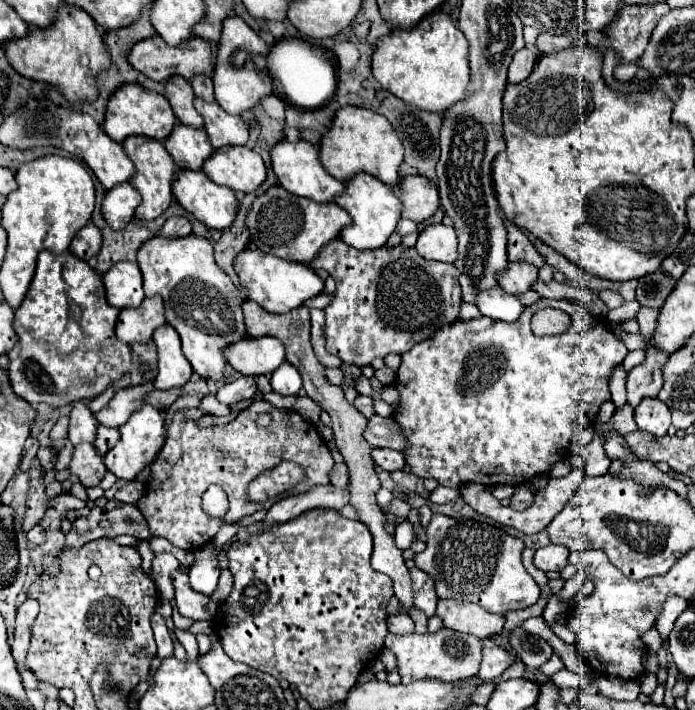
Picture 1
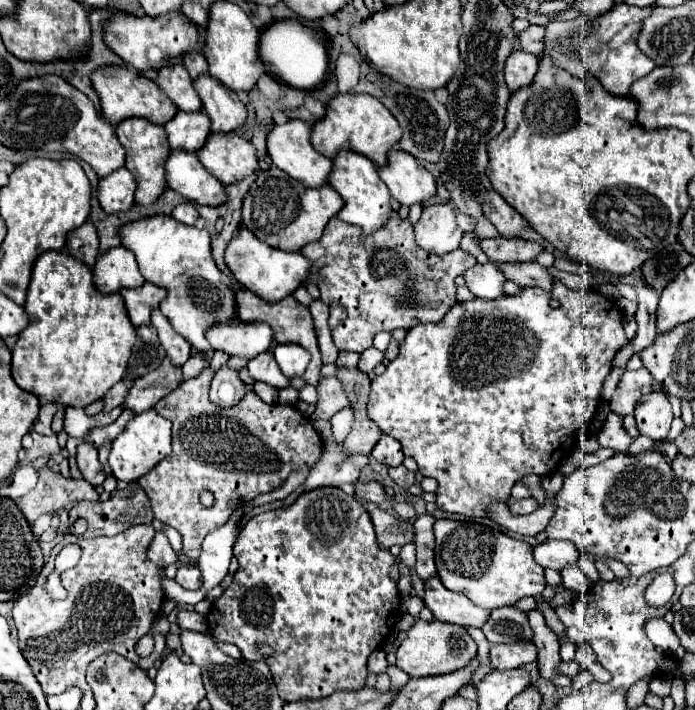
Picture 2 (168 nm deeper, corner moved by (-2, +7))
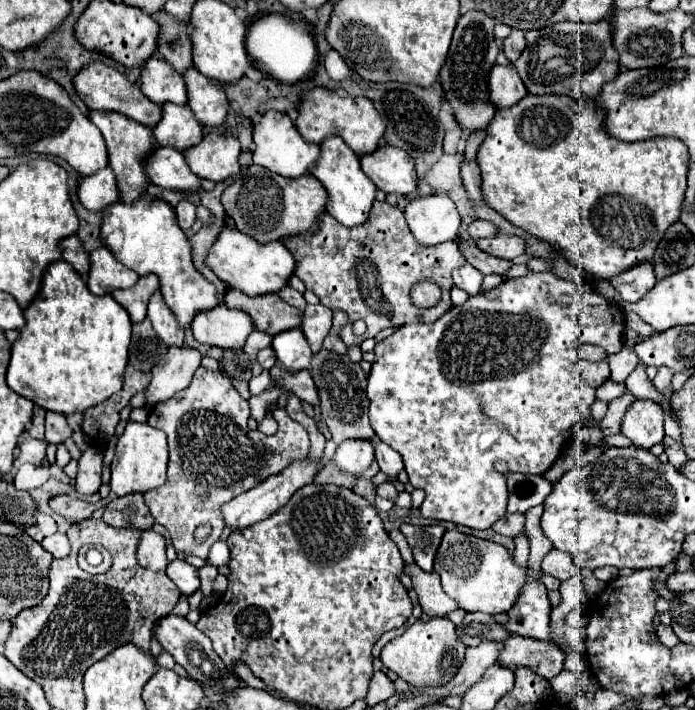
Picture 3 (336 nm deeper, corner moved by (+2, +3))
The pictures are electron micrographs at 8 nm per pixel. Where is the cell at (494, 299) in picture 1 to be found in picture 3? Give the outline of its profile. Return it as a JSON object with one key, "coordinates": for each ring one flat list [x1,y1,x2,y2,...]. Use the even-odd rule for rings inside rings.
{"coordinates":[[464,265,464,267,456,269,452,273,452,279,454,279,454,285,464,289,468,295,478,295,482,291,484,275,478,269,474,269,472,265]]}

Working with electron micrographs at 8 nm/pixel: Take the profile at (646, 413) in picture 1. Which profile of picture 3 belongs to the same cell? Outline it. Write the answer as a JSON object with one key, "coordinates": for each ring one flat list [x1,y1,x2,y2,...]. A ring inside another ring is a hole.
{"coordinates":[[650,399,634,401,624,415,622,433,642,449,660,443,664,439,664,409,660,403]]}

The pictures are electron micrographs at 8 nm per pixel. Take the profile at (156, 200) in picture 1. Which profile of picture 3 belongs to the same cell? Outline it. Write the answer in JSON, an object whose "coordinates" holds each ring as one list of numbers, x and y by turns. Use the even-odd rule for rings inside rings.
{"coordinates":[[90,111,90,121,104,135,104,141,106,141,106,147,108,147,110,167,112,167,116,179,118,179,118,185,120,185,120,199,124,203,134,203,144,193,144,189,148,185,144,161,154,151,152,129,132,121,130,117,122,117,120,113,114,113,114,111]]}

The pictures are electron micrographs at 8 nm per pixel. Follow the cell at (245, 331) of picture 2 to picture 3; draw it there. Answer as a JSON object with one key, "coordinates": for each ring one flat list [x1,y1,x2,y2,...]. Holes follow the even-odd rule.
{"coordinates":[[218,305,216,309,198,313,192,321,192,331,198,343,222,349,242,349,248,335,254,331,254,325,248,313]]}

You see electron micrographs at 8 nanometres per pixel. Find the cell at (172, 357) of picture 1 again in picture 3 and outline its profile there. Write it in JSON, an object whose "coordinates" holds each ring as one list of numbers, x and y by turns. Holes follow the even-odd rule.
{"coordinates":[[156,291,152,297,150,297,150,305,148,305,148,319,152,321,152,327,154,331,158,333,158,337,164,341,164,345,176,345,176,347,182,347,182,339,184,339,184,333,180,331,178,323,176,323,176,317,172,315,172,311,166,307,166,303,162,301,162,295,160,291]]}

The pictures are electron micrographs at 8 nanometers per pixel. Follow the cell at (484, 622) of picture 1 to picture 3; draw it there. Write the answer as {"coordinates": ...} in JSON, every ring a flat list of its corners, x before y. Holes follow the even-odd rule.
{"coordinates":[[404,565,404,573,412,579,414,591,418,593,422,611,428,617,446,617,448,613,460,609,456,601,452,601,440,585,438,573,426,573,418,565]]}

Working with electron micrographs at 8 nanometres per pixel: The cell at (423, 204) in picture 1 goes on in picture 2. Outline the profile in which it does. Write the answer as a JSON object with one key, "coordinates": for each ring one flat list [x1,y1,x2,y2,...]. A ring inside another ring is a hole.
{"coordinates":[[390,151,388,163,378,167,380,179,390,189,392,197,402,205,422,203,436,195,436,179,426,167,406,151]]}

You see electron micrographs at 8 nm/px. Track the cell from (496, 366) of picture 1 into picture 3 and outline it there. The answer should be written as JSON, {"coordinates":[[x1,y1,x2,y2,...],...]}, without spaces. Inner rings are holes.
{"coordinates":[[542,271,542,273,528,273,526,277,518,277,518,279,506,279,496,289,484,291,476,297,470,297,460,307,452,307,448,313,444,313,434,323,402,325,390,337,376,343,376,347,374,347,376,359,372,363,372,371,368,375,368,389,366,389,368,399,370,399,370,409,368,409,370,425,384,443,388,443,394,451,398,451,402,455,410,483,414,487,420,487,426,491,426,499,420,505,422,517,436,519,436,521,452,521,452,523,466,525,472,529,488,529,488,527,492,527,492,523,496,523,500,517,504,517,504,513,506,513,506,477,502,477,494,469,494,463,506,461,508,471,512,471,512,473,538,473,538,475,546,473,552,467,552,463,560,457,564,443,574,437,574,427,590,423,590,419,592,419,590,405,596,401,596,389,610,377,608,359,602,359,598,363,580,359,578,347,582,343,592,343,592,345,602,347,606,351,606,355,618,353,622,349,622,329,624,329,622,315,624,313,620,311,618,305,606,301,590,285,566,281,566,279,556,277,552,271],[494,313,496,313,496,323,494,323],[502,315,504,315,504,319,498,319],[502,321,504,321,504,327,502,327],[478,323,480,323,482,331,472,333,472,327,478,327]]}

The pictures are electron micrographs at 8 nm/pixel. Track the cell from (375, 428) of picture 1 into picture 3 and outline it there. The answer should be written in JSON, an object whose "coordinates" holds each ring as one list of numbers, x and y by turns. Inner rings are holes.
{"coordinates":[[322,349,312,357,310,375,320,391,320,411,332,433,334,443,348,439,374,441,376,433,368,423,368,397,366,397,366,375,358,363,352,363,348,355,336,355]]}

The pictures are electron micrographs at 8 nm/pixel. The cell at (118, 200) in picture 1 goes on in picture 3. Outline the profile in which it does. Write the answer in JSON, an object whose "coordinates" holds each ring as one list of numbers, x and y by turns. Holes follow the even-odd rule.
{"coordinates":[[100,169,98,173,90,177,82,177,78,183,78,197,84,207,90,211,102,211,108,205,114,205,120,201,116,175,112,175,112,169]]}

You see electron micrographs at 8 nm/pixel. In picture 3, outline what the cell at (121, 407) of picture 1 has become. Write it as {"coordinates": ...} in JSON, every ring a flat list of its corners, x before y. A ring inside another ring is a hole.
{"coordinates":[[170,347,168,353,164,355,164,359,152,369,152,381,150,381,148,389,144,391,146,393,146,405,154,407,160,401,168,401,178,391,188,387,190,381,192,381,194,371,200,367,200,359,202,359,202,355,196,349,190,349,190,347]]}

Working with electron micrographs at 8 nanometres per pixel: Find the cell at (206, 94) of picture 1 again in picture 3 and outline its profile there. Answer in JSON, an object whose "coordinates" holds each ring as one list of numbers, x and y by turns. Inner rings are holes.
{"coordinates":[[158,11,154,15,154,19,162,27,162,31,160,31,160,43,158,43,160,55,180,75,184,75,186,69,194,67,194,61,192,61,192,43,190,43,190,35,186,31,186,25,178,23,172,17,168,17,164,11]]}

